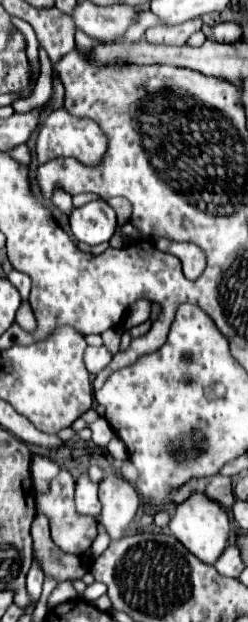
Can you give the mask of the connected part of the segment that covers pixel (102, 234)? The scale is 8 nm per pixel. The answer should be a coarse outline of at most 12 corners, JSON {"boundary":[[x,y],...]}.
{"boundary":[[105,201],[71,211],[77,241],[99,245],[115,231],[115,211]]}

